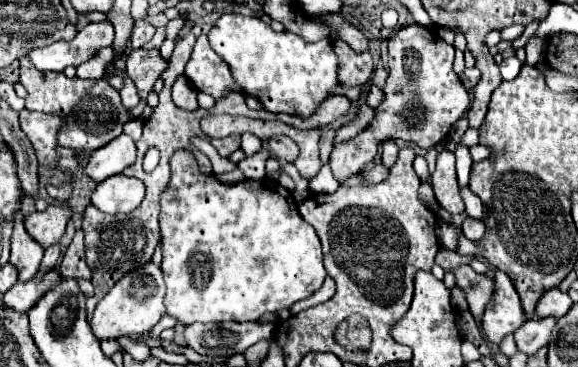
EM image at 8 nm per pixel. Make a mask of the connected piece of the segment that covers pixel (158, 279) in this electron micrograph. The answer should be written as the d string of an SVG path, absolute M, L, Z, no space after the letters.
M149 261L147 265L135 269L135 273L127 273L123 279L119 279L111 287L111 291L97 303L91 319L93 335L97 339L117 339L123 335L141 335L145 331L151 331L155 323L167 313L163 297L165 297L163 271L159 265Z

